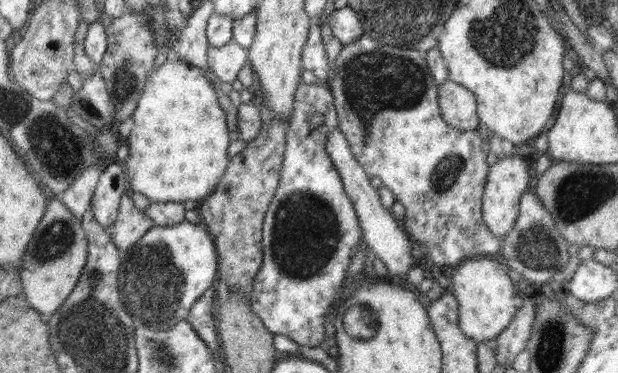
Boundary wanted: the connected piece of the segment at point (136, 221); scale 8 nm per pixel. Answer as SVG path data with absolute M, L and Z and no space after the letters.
M131 193L121 196L118 216L114 226L110 226L111 241L123 252L138 242L144 233L154 227L154 221L144 210L136 208Z

